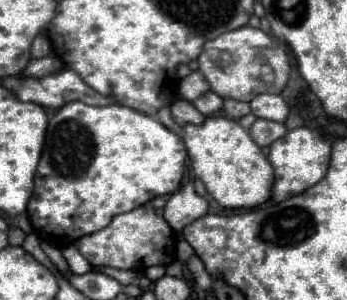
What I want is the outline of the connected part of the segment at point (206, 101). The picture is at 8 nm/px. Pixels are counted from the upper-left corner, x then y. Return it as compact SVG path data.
M205 93L203 97L199 97L195 103L193 103L203 115L215 115L215 113L221 113L221 109L223 109L223 99L221 97L217 97L215 93Z

